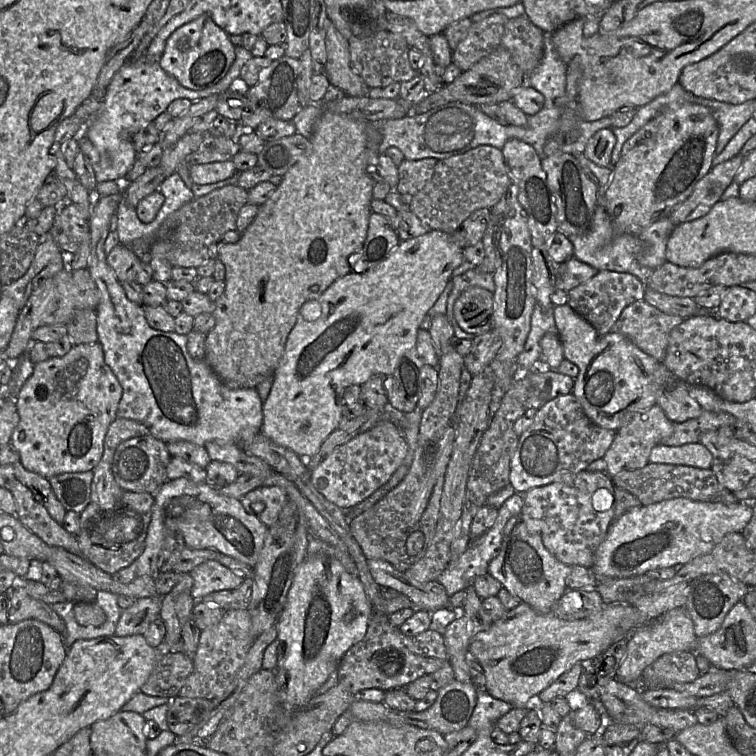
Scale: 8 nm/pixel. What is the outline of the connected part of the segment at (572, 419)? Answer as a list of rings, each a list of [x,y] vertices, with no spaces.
[[[572,393],[558,396],[536,411],[533,423],[519,436],[511,459],[510,483],[517,493],[525,493],[586,470],[593,461],[603,458],[614,437],[615,431],[602,428],[587,417]]]

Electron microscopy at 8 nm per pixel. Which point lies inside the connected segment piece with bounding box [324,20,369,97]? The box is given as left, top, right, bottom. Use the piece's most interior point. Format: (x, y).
(338, 70)

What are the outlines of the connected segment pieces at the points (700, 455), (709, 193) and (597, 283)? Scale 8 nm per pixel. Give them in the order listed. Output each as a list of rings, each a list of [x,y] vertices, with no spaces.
[[[699,442],[686,443],[680,446],[656,445],[650,452],[649,463],[709,469],[712,464],[712,454]]]
[[[737,155],[722,164],[713,166],[695,185],[693,192],[674,207],[669,214],[672,223],[678,226],[705,216],[720,201],[743,162],[744,157]]]
[[[601,270],[589,280],[569,290],[567,304],[600,334],[606,334],[611,331],[625,307],[643,299],[645,289],[645,284],[631,273]]]

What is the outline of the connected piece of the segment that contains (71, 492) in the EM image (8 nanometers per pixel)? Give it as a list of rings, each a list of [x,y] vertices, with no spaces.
[[[93,470],[67,472],[49,478],[51,488],[66,511],[82,512],[91,502]]]

